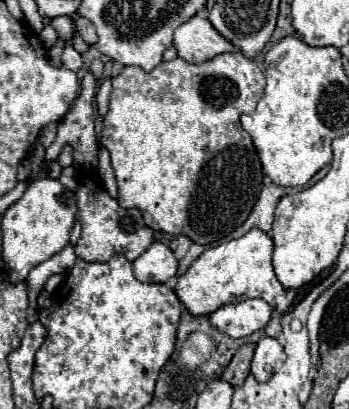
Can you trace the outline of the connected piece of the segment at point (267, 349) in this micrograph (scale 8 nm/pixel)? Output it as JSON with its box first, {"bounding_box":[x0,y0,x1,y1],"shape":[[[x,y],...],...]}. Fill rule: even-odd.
{"bounding_box":[251,337,285,381],"shape":[[[263,337],[259,339],[255,353],[253,353],[253,361],[251,361],[251,373],[255,375],[257,381],[267,381],[277,363],[285,359],[285,351],[281,347],[281,343],[273,337]]]}

